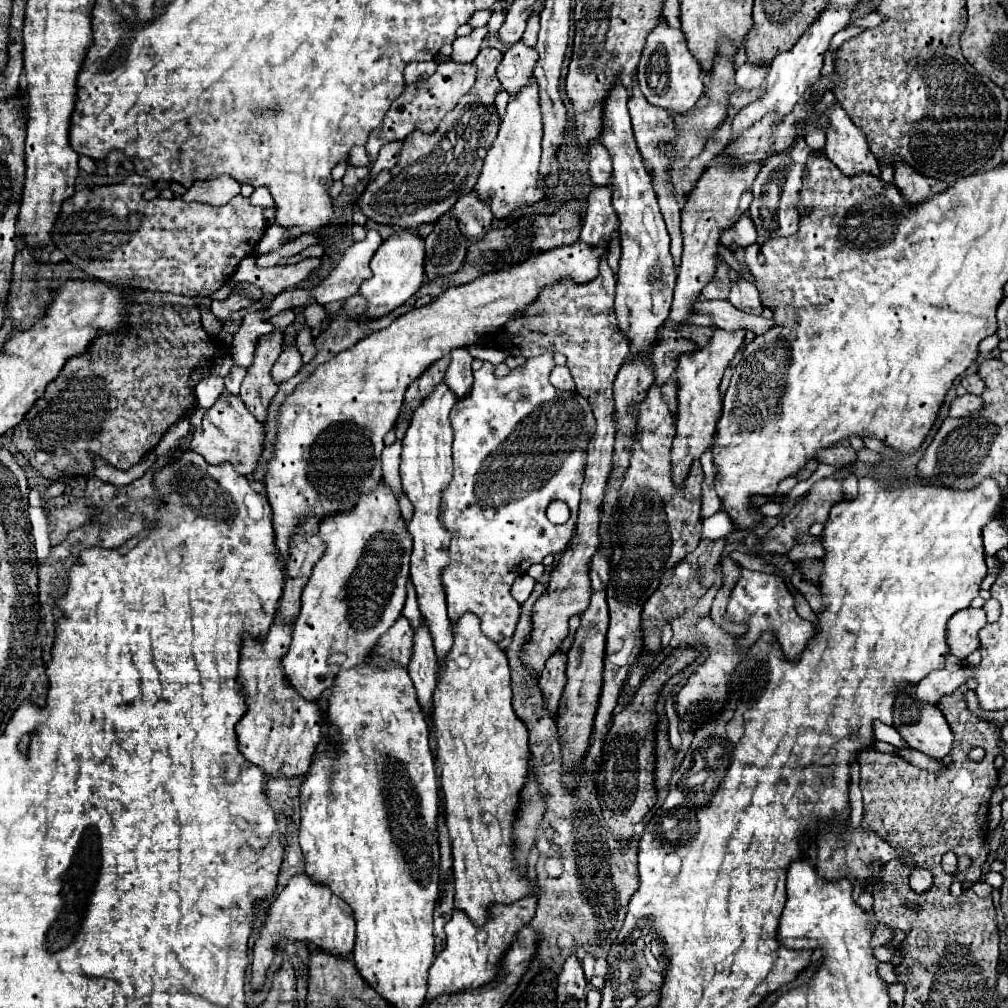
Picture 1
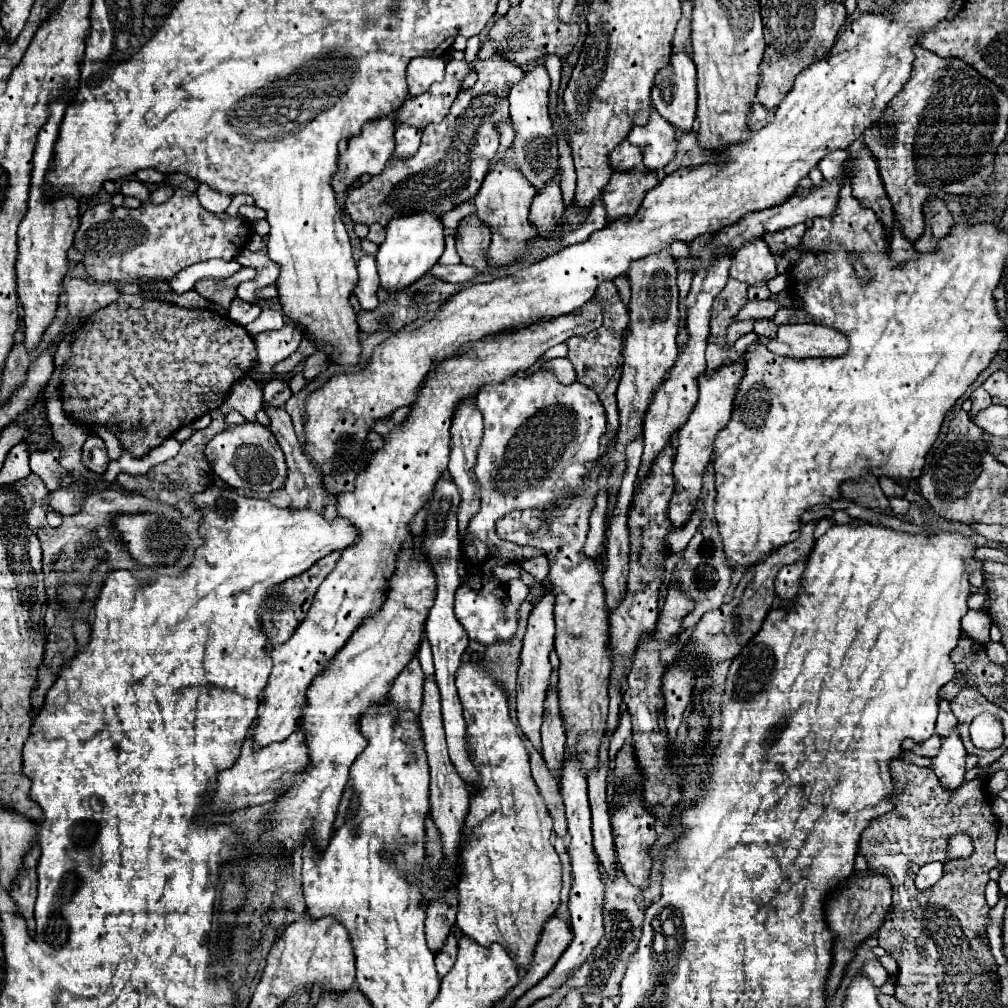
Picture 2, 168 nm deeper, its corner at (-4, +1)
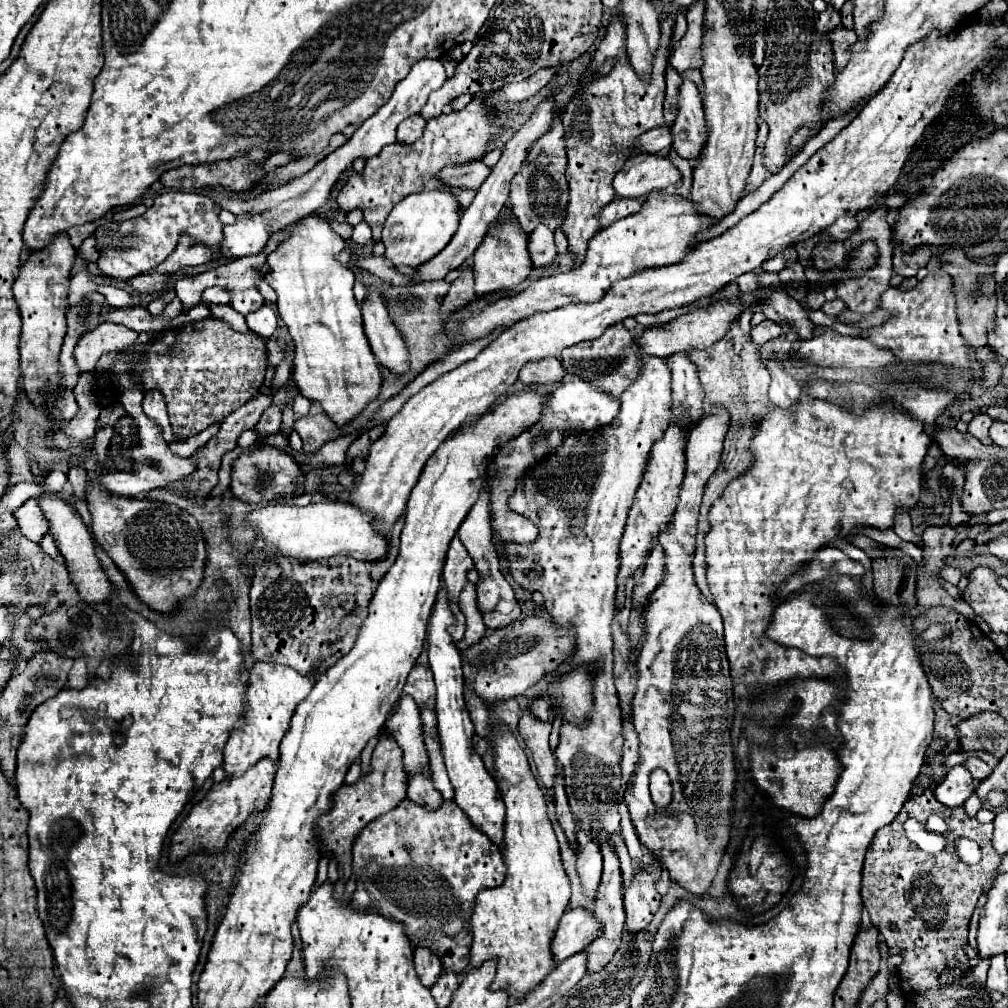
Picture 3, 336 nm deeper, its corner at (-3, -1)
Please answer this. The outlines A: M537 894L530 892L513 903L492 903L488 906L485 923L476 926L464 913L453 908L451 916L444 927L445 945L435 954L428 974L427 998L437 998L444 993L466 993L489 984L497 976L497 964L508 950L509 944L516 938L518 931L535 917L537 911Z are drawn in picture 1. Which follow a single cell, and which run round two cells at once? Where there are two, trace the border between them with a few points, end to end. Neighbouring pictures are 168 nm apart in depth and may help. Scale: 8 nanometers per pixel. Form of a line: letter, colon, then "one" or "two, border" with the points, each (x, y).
A: one

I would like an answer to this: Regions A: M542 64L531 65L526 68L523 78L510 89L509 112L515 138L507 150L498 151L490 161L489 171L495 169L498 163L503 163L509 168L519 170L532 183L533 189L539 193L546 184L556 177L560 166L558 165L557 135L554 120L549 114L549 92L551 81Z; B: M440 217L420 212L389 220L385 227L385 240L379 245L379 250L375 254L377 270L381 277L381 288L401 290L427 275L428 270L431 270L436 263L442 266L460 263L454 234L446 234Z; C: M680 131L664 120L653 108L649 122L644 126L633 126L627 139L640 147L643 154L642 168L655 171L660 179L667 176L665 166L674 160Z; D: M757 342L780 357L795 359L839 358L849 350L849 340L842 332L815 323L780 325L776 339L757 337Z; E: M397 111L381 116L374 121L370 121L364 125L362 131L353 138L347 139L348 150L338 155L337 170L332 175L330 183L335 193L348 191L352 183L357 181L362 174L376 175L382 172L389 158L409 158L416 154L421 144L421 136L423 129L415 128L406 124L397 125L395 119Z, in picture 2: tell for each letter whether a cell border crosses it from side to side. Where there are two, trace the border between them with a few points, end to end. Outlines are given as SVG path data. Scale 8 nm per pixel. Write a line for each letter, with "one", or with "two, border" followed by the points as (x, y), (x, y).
A: one
B: two, border (446, 234), (444, 236), (444, 249), (437, 262)
C: one
D: one
E: two, border (397, 125), (394, 130), (393, 154)

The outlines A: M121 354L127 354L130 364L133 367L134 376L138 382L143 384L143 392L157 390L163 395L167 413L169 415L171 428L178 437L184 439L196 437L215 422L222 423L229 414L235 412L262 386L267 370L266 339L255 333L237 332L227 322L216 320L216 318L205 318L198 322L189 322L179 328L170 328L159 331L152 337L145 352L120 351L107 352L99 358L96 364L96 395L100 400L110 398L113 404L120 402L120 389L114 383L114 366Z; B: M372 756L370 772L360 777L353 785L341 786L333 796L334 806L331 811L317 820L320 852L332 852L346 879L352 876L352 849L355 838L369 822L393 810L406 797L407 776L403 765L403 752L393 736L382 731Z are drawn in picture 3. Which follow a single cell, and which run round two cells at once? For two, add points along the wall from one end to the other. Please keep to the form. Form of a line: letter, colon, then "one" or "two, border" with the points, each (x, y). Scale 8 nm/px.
A: one
B: one

